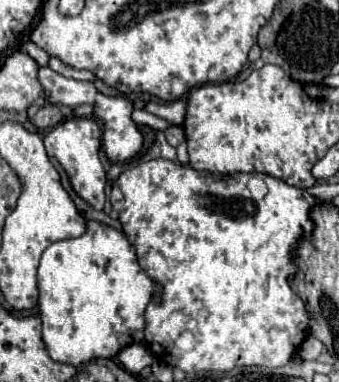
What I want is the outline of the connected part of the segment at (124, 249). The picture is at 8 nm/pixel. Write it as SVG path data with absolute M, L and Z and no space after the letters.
M96 220L86 222L86 232L82 236L50 244L44 250L40 266L38 266L38 312L40 312L40 318L42 318L42 340L44 340L44 346L48 350L48 356L52 360L56 360L56 362L80 366L80 364L90 362L94 358L114 358L128 344L144 342L144 314L146 314L148 304L154 298L158 298L158 296L162 296L162 288L156 286L156 282L152 282L152 278L148 278L148 274L144 274L144 268L136 262L136 250L132 250L132 244L126 238L126 234L120 232L120 230L116 230L116 228L112 228L112 226L108 226L108 224L96 222Z

